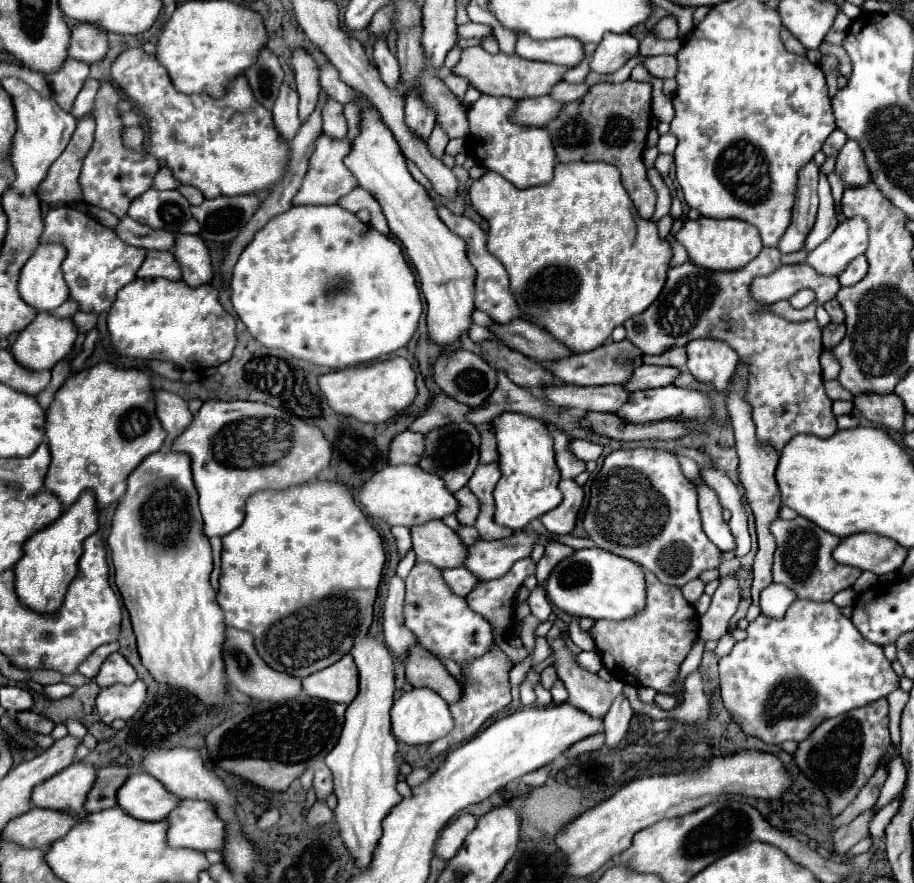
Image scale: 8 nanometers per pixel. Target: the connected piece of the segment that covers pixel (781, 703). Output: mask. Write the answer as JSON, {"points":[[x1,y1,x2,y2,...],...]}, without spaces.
{"points":[[796,600,790,604,784,618,776,620,760,614,750,622,746,632,748,638,736,642,732,652,720,658,720,696,732,720,738,720,742,732,766,744,782,744,786,740,802,742,820,722,886,698,898,688,898,676,882,648,864,640,850,618,832,602]]}

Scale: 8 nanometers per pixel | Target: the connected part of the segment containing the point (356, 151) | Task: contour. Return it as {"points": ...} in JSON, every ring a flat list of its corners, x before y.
{"points":[[360,104,360,118,362,118,362,128,358,138,352,142,352,150,346,156,344,164,348,166,348,170,356,176,358,184,362,188,366,188,368,192,374,194,374,198,380,202,382,212,388,220,388,226,392,230,392,234,402,242,402,246,406,248,406,256,408,260,414,264,416,274,420,278,420,290,424,292,424,298,428,302,428,334,430,340,434,340,436,344,450,344,456,338,460,338,462,332,468,332,470,324,472,324,472,310,474,310,474,278,476,272,472,268,472,264,466,258,466,244,460,236,456,236,454,232,450,232,446,228,446,224,438,218,436,214,436,206,430,200,428,192,424,190,424,186,420,186,412,174,406,168,406,158,402,156,402,150,398,146,398,142,394,140,392,132,388,130,388,126,382,122,380,114,376,112,376,108,366,108]]}

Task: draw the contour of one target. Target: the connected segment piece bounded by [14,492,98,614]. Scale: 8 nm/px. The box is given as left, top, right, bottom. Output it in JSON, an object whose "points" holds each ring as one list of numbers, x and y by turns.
{"points":[[84,492,72,506,68,506,62,516,34,534,24,546,24,558,14,566,16,582,14,590,20,604,28,606,36,614,56,614,64,602,70,582,78,574,78,560,82,556,84,540,98,530,98,508,92,492]]}

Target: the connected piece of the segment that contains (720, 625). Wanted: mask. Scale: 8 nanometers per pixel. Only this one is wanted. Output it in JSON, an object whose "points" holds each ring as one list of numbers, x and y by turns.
{"points":[[720,578,720,588,712,596,712,604,704,616,700,616,700,638,718,640,728,630,728,620,738,608,740,592,734,578]]}

